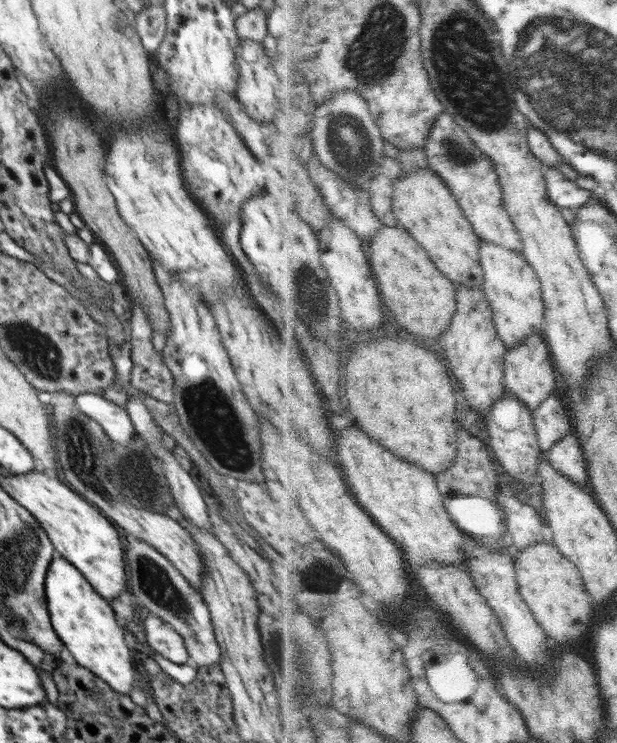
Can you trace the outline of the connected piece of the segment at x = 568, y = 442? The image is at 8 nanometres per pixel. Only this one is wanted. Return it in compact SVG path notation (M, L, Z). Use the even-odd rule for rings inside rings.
M571 434L547 452L549 461L566 476L584 487L591 486L591 474L585 448L580 437Z

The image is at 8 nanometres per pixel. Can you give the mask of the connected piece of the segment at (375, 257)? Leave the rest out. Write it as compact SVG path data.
M384 225L376 241L370 244L371 263L377 276L386 308L398 318L398 324L412 334L442 341L443 334L450 330L458 312L458 286L437 267L431 254L403 226Z

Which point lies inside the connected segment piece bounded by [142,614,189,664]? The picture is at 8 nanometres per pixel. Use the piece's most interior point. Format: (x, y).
(163, 639)

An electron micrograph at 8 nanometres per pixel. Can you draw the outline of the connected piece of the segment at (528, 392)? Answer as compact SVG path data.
M535 333L528 340L509 350L506 365L507 388L536 411L554 394L554 390L558 386L556 367L555 357L546 338L542 333Z

